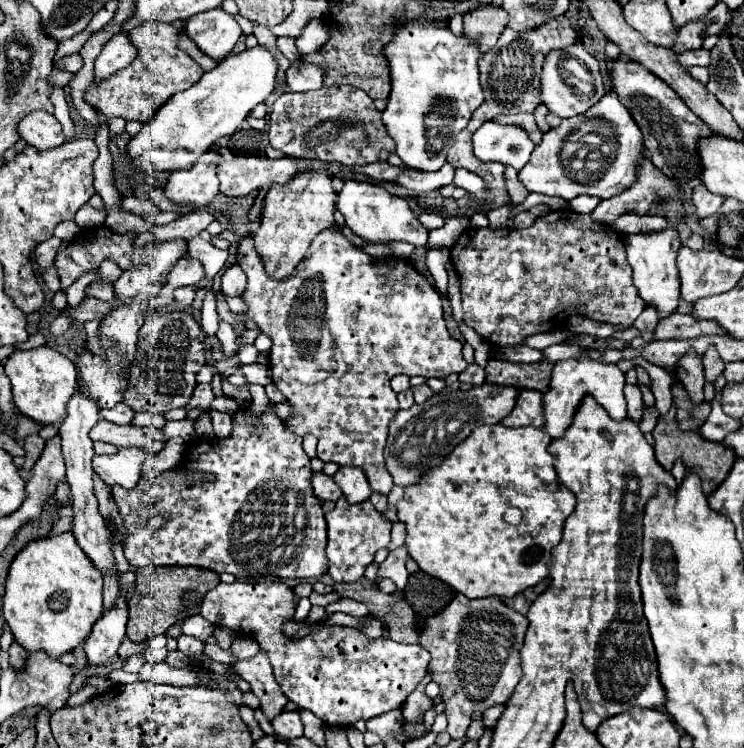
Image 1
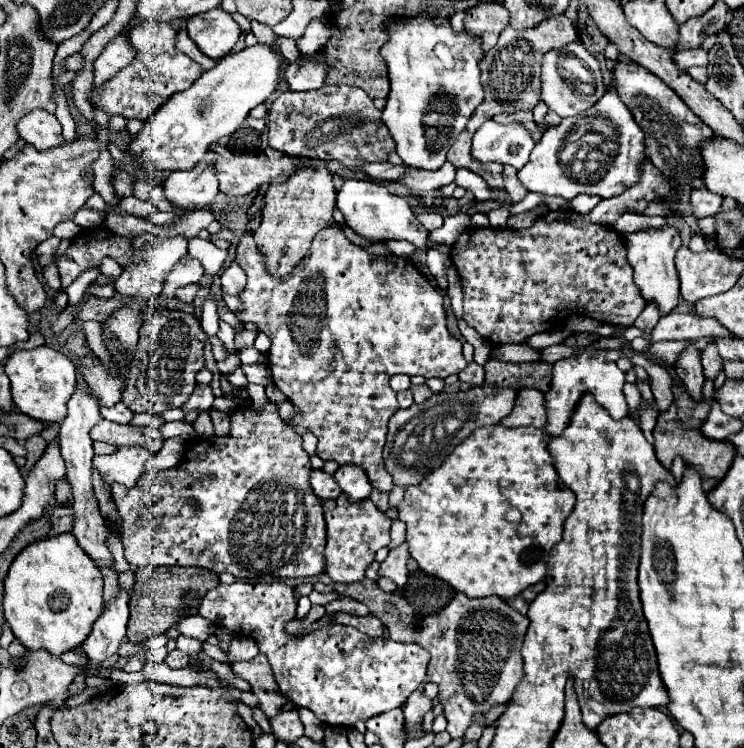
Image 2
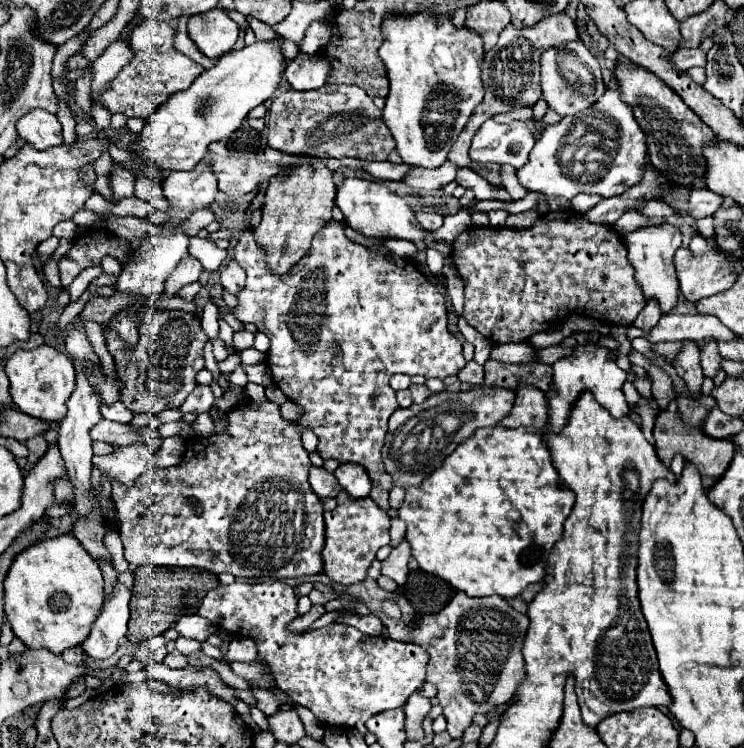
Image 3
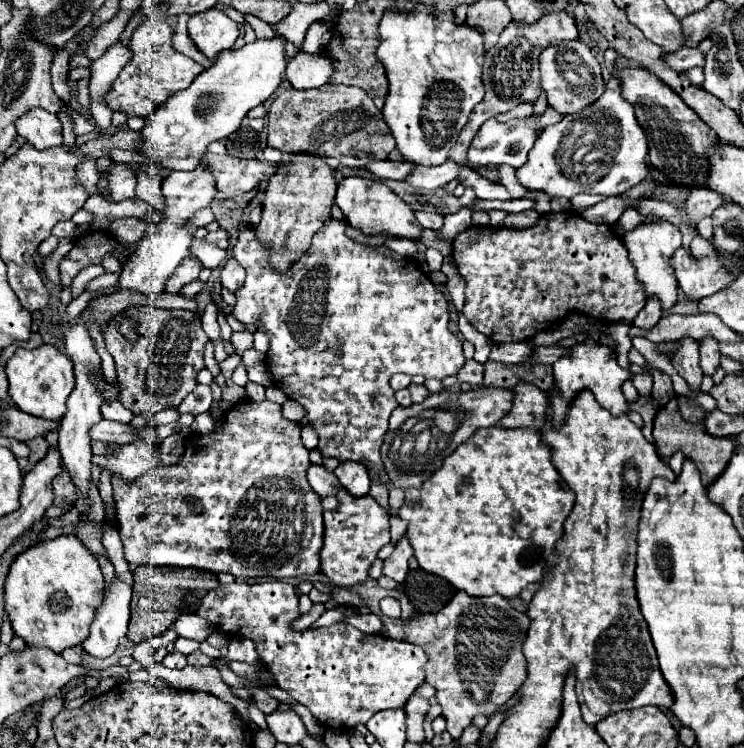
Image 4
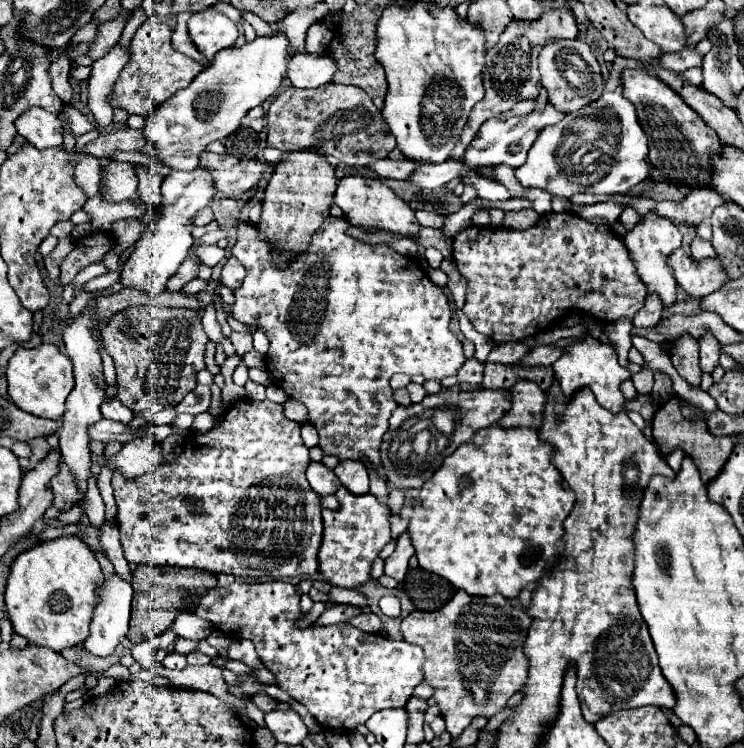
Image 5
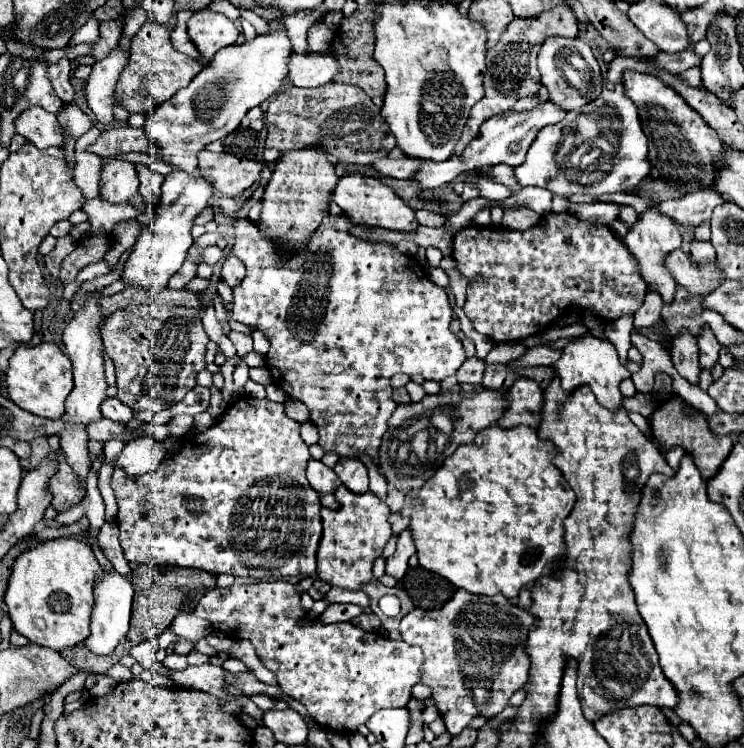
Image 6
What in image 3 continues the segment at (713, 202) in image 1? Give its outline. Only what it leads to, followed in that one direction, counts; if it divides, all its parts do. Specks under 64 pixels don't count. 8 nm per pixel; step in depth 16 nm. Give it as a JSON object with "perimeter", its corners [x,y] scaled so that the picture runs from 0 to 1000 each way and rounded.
{"perimeter":[[[933,251],[925,265],[925,289],[930,294],[944,294],[957,289],[970,273],[970,265],[952,251]]]}

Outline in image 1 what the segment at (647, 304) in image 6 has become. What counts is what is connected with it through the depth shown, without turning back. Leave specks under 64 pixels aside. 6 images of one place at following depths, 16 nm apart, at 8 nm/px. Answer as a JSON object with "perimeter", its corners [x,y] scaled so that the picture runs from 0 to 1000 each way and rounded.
{"perimeter":[[[868,409],[866,417],[852,430],[852,436],[863,444],[863,452],[868,457],[876,457],[876,444],[879,444],[882,433],[884,433],[884,414],[879,409]]]}

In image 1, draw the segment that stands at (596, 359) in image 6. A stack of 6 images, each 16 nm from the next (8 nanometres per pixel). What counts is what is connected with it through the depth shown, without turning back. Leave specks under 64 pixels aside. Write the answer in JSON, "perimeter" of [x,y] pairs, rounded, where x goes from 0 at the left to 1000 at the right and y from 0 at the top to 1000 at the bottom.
{"perimeter":[[[780,476],[780,481],[755,481],[745,487],[742,495],[742,511],[739,521],[731,527],[731,551],[734,551],[734,567],[731,578],[737,578],[742,586],[750,586],[758,580],[758,575],[766,570],[769,556],[780,540],[780,535],[793,527],[801,532],[801,537],[825,559],[836,561],[844,548],[841,548],[841,535],[836,527],[836,516],[841,513],[839,497],[828,487],[812,487],[809,481],[796,481],[790,476]]]}

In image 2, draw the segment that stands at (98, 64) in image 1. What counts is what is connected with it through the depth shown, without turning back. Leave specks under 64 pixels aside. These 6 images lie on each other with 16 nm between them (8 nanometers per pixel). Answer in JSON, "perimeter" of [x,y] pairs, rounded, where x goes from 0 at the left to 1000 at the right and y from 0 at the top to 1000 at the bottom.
{"perimeter":[[[159,48],[156,53],[151,53],[140,70],[129,78],[126,83],[126,110],[124,110],[124,120],[134,120],[145,107],[151,107],[167,88],[172,88],[180,78],[180,67],[175,64],[172,51]]]}

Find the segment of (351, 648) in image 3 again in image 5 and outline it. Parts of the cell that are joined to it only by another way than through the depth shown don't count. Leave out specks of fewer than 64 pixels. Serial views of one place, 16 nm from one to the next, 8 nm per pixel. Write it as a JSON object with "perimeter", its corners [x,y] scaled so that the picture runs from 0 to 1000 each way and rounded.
{"perimeter":[[[363,775],[341,781],[309,781],[304,786],[285,786],[272,797],[263,824],[285,832],[285,837],[309,853],[333,853],[344,864],[352,888],[371,904],[374,917],[398,939],[409,941],[425,965],[438,976],[476,979],[481,968],[513,949],[513,947],[543,947],[554,930],[554,920],[567,912],[570,872],[565,864],[546,861],[543,856],[524,856],[513,848],[487,845],[468,832],[401,840],[398,832],[409,824],[403,816],[403,794],[382,775]]]}

